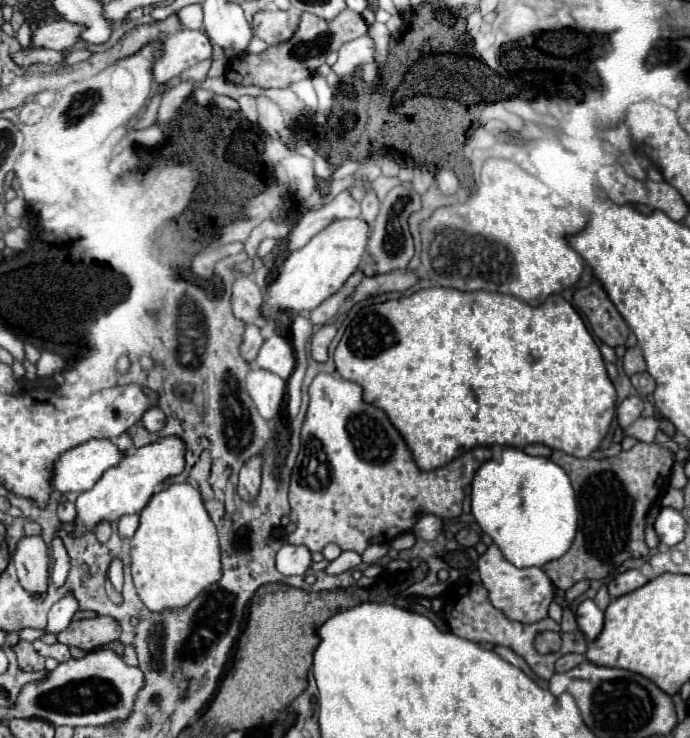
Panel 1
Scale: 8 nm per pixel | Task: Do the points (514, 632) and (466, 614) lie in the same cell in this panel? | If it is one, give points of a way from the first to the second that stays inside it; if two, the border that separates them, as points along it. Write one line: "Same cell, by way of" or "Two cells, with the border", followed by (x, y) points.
Same cell, by way of (479, 614)

